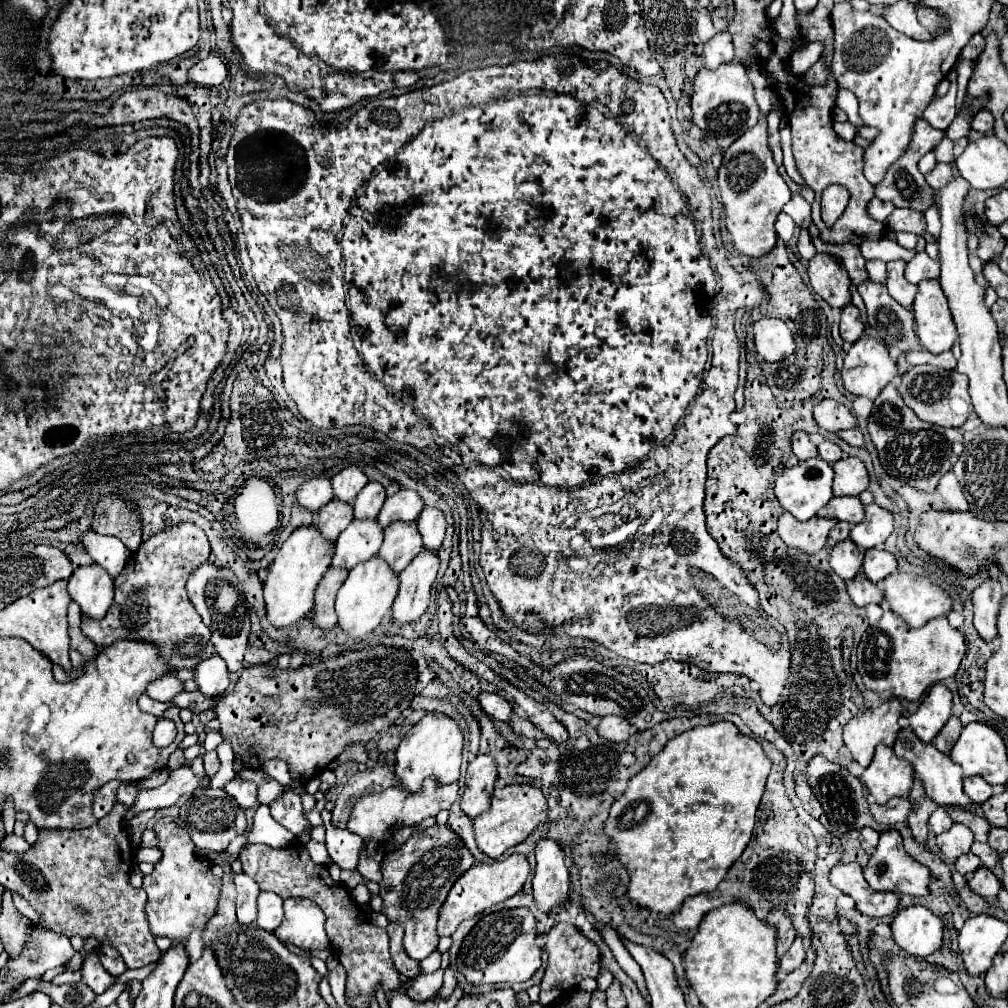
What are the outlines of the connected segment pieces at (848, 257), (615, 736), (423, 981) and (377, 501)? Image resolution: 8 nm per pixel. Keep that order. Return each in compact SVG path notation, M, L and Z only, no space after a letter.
M813 238L813 244L817 248L817 252L827 252L827 254L833 254L833 256L839 256L839 260L843 262L843 266L847 268L851 280L855 284L861 284L863 280L867 280L867 272L865 272L865 258L861 256L859 252L859 246L853 246L853 244L827 244L819 238Z
M607 716L597 728L599 736L611 742L625 742L631 736L631 724L623 716Z
M449 951L442 954L441 967L433 972L433 974L421 974L417 976L409 986L407 986L407 996L415 1002L425 1002L431 996L439 994L441 986L443 986L444 970L450 964Z
M371 480L355 498L355 518L357 520L367 520L367 518L377 518L381 506L385 502L385 488L381 482Z

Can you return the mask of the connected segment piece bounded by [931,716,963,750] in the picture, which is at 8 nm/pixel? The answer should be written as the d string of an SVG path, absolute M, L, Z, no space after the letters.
M951 716L931 744L933 744L937 750L951 750L951 748L955 746L955 742L957 742L961 730L963 730L963 724L959 722L959 718L957 718L957 716Z

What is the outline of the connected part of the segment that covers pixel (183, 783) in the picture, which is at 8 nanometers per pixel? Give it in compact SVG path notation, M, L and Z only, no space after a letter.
M177 768L169 772L169 780L153 790L141 790L135 798L133 804L133 812L139 814L143 810L151 810L151 808L167 808L173 806L183 794L191 794L195 788L199 788L201 778L195 776L191 772L191 768Z

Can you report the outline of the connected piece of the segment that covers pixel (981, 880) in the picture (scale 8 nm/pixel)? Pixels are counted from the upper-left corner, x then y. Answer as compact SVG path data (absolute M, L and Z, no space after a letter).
M981 866L979 872L975 872L969 878L969 888L983 898L995 898L1001 890L1001 882L995 878L995 874L989 868Z

